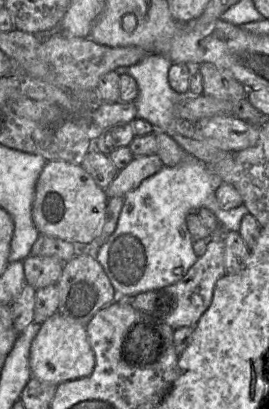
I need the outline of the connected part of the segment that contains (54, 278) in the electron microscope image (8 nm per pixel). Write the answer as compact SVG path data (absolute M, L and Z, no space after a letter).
M29 255L23 260L26 283L36 290L57 284L64 262L55 257Z

